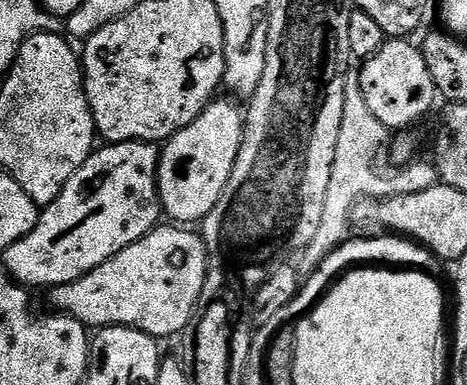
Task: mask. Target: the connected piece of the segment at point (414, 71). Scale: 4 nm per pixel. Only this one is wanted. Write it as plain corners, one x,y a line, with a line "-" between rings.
405,37
390,38
383,45
383,49
379,49
379,53
375,53
370,59
364,60
359,67
363,98
367,101
368,108
375,115
376,121
381,122
393,133
413,129
409,127
415,126
432,109
433,102
438,102
439,99
437,86
431,77
431,69
427,69
427,61
421,55
420,46
413,44
412,47
409,42
410,40

